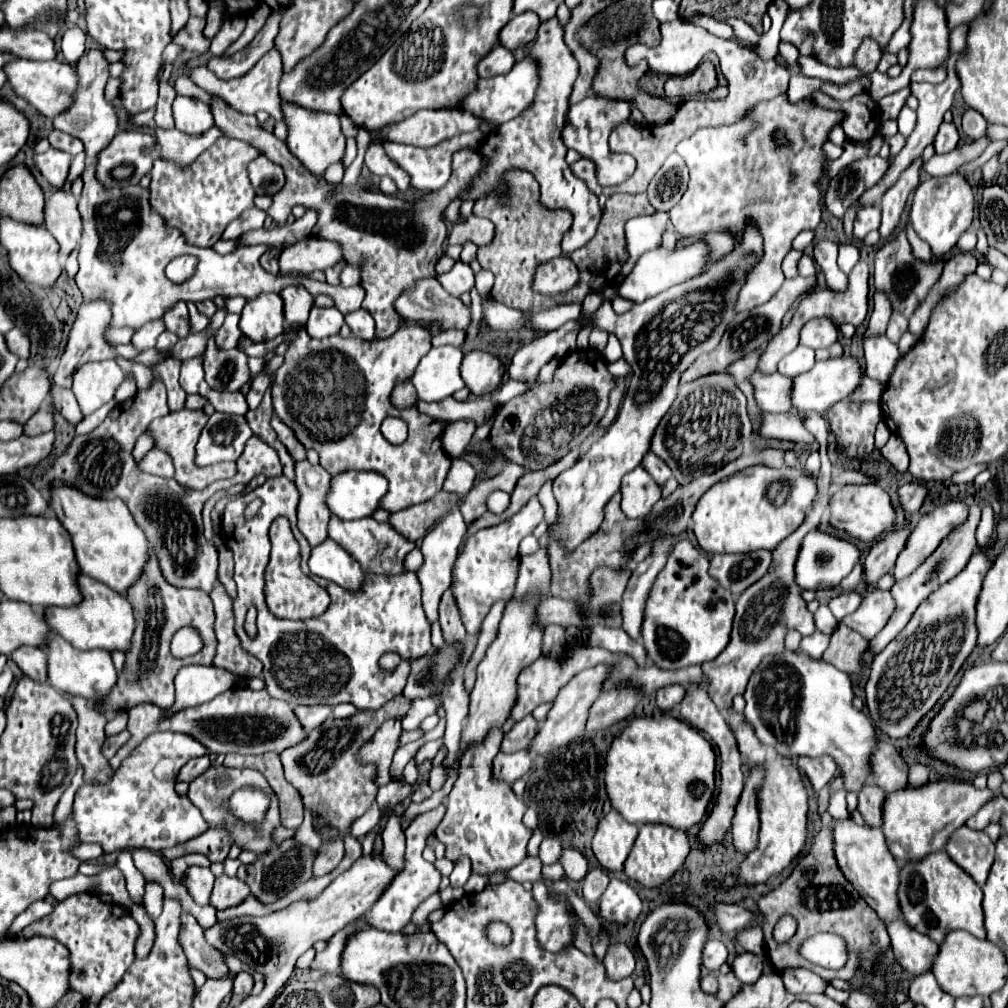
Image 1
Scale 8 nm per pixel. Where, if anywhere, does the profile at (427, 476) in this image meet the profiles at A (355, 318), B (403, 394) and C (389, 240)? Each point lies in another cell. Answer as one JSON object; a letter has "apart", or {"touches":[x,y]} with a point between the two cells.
{"A":{"touches":[363,339]},"B":{"touches":[394,390]},"C":{"touches":[390,336]}}

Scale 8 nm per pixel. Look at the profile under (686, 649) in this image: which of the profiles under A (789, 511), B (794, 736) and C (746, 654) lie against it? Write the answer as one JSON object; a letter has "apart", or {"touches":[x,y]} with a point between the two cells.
{"A":{"touches":[704,551]},"B":"apart","C":{"touches":[730,632]}}

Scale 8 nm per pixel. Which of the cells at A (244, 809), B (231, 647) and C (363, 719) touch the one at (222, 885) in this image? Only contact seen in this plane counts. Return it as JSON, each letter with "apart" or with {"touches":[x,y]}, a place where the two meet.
{"A":"apart","B":"apart","C":{"touches":[236,904]}}

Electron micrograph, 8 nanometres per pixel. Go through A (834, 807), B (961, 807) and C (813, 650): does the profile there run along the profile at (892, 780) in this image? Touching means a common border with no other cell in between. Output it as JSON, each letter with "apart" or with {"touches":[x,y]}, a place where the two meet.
{"A":"apart","B":{"touches":[898,790]},"C":"apart"}

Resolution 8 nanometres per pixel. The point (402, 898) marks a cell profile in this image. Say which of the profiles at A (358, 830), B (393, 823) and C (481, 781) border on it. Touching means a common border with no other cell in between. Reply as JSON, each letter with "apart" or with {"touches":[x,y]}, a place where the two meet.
{"A":"apart","B":{"touches":[405,849]},"C":{"touches":[442,817]}}

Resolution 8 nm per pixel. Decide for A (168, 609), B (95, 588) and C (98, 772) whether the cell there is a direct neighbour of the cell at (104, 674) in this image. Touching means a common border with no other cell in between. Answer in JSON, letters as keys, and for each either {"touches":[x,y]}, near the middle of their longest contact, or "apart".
{"A":{"touches":[109,691]},"B":{"touches":[76,646]},"C":{"touches":[80,696]}}

